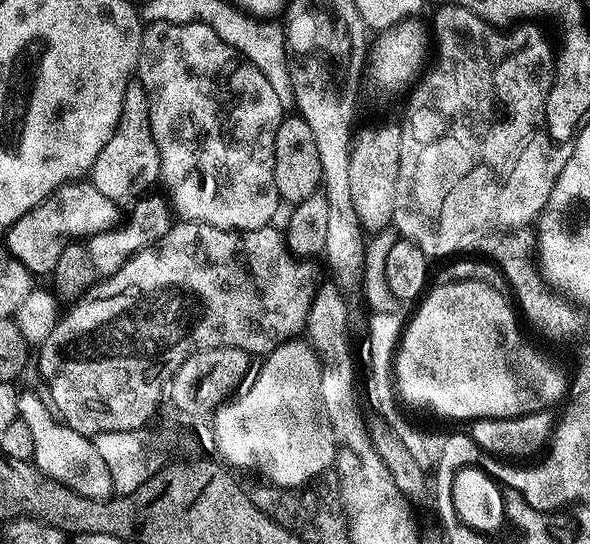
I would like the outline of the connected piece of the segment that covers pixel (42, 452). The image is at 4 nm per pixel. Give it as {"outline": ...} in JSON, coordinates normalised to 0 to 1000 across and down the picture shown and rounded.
{"outline":[[[32,719],[31,770],[39,772],[54,796],[58,842],[54,851],[76,875],[88,877],[95,886],[119,897],[129,908],[156,919],[178,919],[188,910],[192,897],[183,860],[163,827],[158,807],[137,801],[122,790],[88,756],[86,744],[71,735],[58,721]]]}

